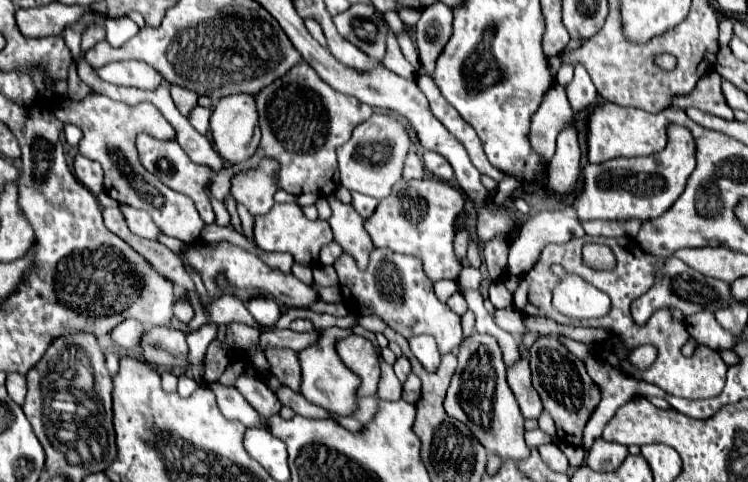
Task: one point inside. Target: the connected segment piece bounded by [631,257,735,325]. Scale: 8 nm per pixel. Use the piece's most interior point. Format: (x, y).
(676, 285)

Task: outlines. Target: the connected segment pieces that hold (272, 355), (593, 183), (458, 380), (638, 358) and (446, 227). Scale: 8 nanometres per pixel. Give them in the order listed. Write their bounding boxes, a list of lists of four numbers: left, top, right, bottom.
[[265,349,301,393],[567,125,695,221],[445,333,529,461],[629,345,657,371],[365,179,463,281]]

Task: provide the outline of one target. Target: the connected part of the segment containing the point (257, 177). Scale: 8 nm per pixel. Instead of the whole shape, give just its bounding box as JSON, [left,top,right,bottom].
[231,157,279,215]

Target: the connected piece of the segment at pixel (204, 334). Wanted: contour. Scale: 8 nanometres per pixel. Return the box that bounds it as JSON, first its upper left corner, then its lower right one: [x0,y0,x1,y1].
[187,323,217,387]

